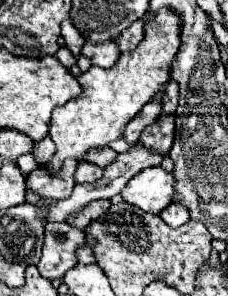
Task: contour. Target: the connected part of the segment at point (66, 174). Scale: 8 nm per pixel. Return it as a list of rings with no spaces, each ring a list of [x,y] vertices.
[[[67,158],[67,162],[63,162],[61,166],[61,174],[51,174],[49,170],[37,168],[27,176],[27,186],[39,194],[39,196],[63,196],[69,198],[71,190],[75,186],[73,182],[73,172],[77,168],[79,162],[75,162],[75,158]]]

